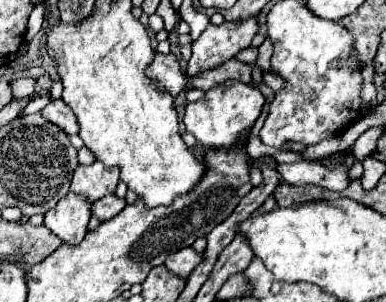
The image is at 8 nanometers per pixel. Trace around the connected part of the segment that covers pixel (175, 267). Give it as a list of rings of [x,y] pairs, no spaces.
[[[181,248],[181,250],[177,250],[177,252],[167,256],[165,268],[169,272],[181,276],[181,278],[187,278],[201,260],[203,260],[203,256],[197,254],[193,248]]]

